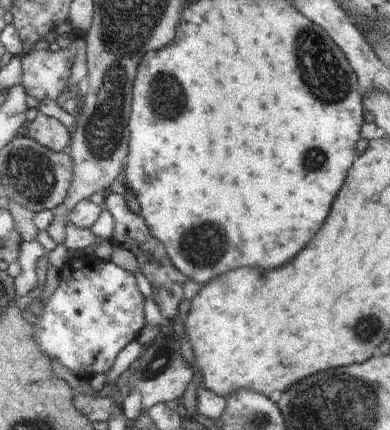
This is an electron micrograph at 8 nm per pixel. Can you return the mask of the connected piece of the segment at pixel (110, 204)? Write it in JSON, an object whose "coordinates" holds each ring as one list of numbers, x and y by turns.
{"coordinates":[[109,195,109,197,105,198,102,206,109,211,115,223,111,242,114,246,123,247,123,249,127,249,135,255,139,269,141,269,143,275,149,280,151,286,155,287,153,297,161,312,161,316,165,317,166,321,171,321,179,314,179,303,184,299,182,286,188,281,187,277,173,267,173,263,165,255,163,243,160,243,157,239,153,239,143,216,129,211,126,200,121,195]]}

